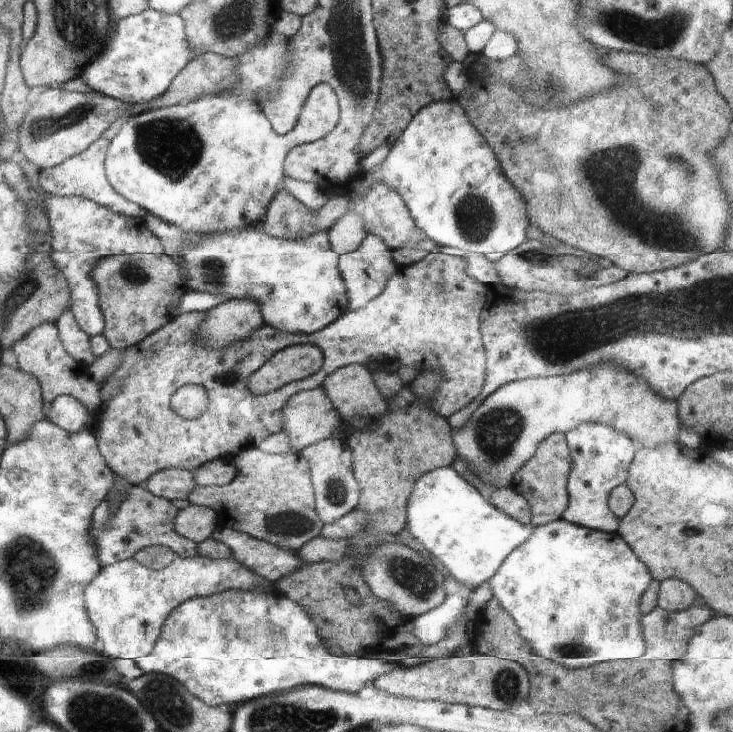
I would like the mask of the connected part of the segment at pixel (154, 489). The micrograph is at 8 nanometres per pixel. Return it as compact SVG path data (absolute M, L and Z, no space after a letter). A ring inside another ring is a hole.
M177 468L158 470L143 483L144 488L154 496L166 498L170 502L187 500L196 485L192 472Z

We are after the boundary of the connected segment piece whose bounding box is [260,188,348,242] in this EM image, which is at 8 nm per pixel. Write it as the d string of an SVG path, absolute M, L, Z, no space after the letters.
M282 188L276 192L276 196L272 198L272 202L268 204L266 216L264 216L260 222L260 230L268 236L273 236L280 240L304 242L304 240L308 240L314 232L320 232L320 230L322 230L322 232L328 232L347 211L348 202L342 196L336 194L329 197L324 208L322 208L318 214L312 214L312 212L308 212L308 208L303 206L290 192L286 192L286 190Z

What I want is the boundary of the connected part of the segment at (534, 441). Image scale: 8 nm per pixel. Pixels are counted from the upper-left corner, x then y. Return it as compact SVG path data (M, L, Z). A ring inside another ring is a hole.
M596 366L590 372L568 376L524 378L497 388L489 394L470 420L452 431L457 456L460 456L486 484L496 489L508 486L516 472L536 454L536 448L555 432L568 432L578 422L604 422L626 434L634 444L662 446L678 440L676 404L658 400L642 382L626 380L618 368Z

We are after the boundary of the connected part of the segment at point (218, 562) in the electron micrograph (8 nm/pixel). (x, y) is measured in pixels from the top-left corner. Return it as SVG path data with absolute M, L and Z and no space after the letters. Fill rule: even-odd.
M198 554L194 558L182 558L175 555L174 560L164 570L150 570L130 558L102 568L94 582L88 584L84 592L84 604L96 628L96 636L104 646L102 652L106 656L136 660L152 652L166 616L174 608L178 608L180 602L192 596L210 596L222 590L226 592L226 588L246 592L258 586L274 589L272 583L250 572L244 564L232 557L212 559Z

